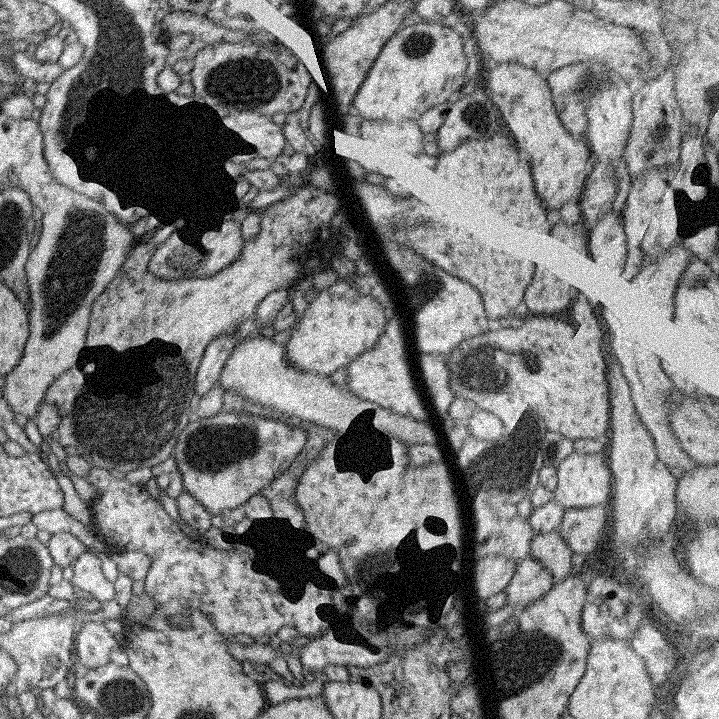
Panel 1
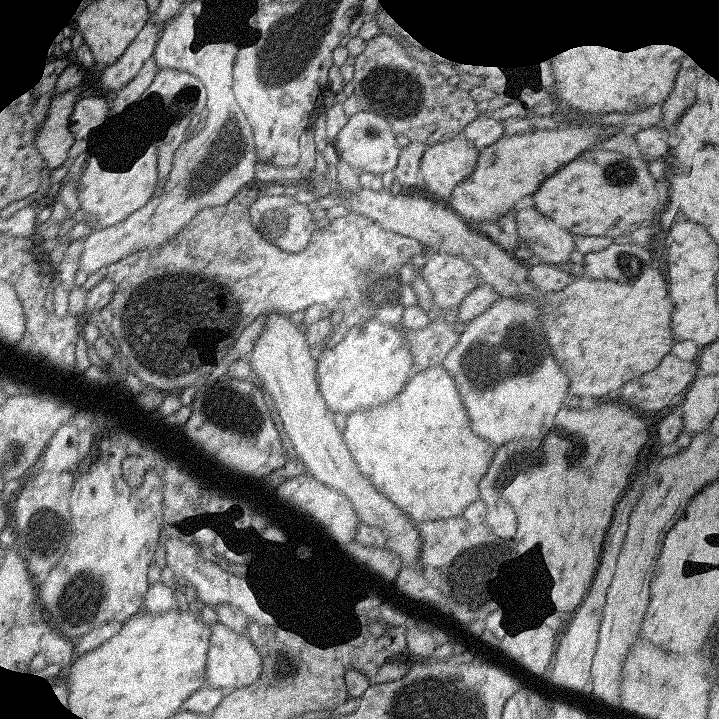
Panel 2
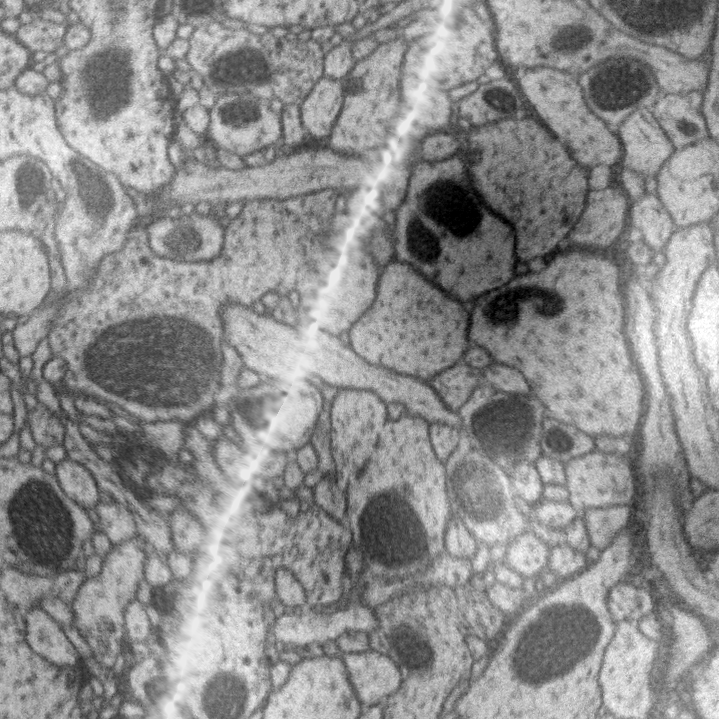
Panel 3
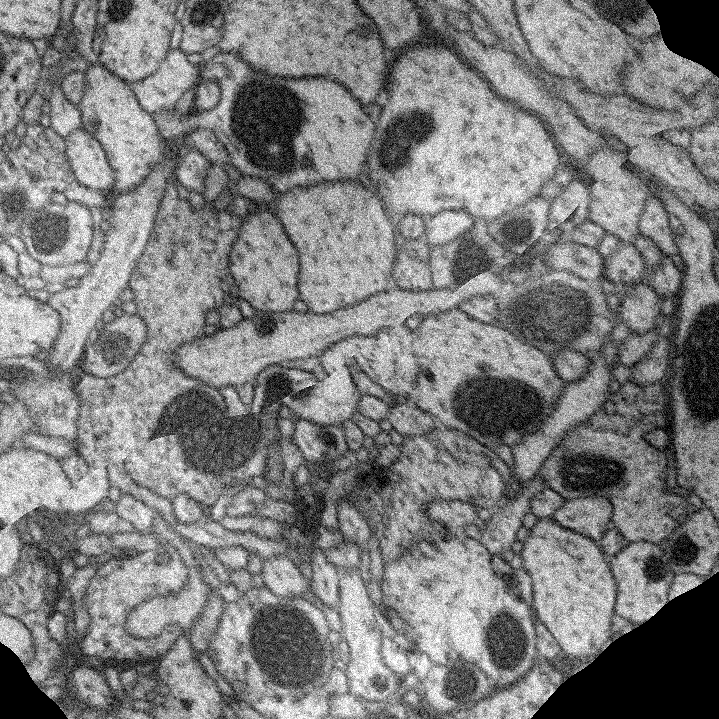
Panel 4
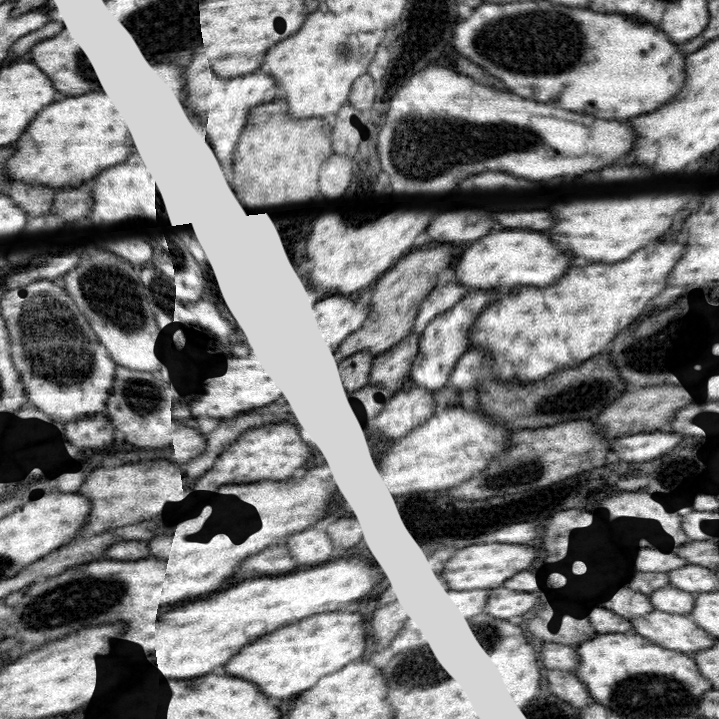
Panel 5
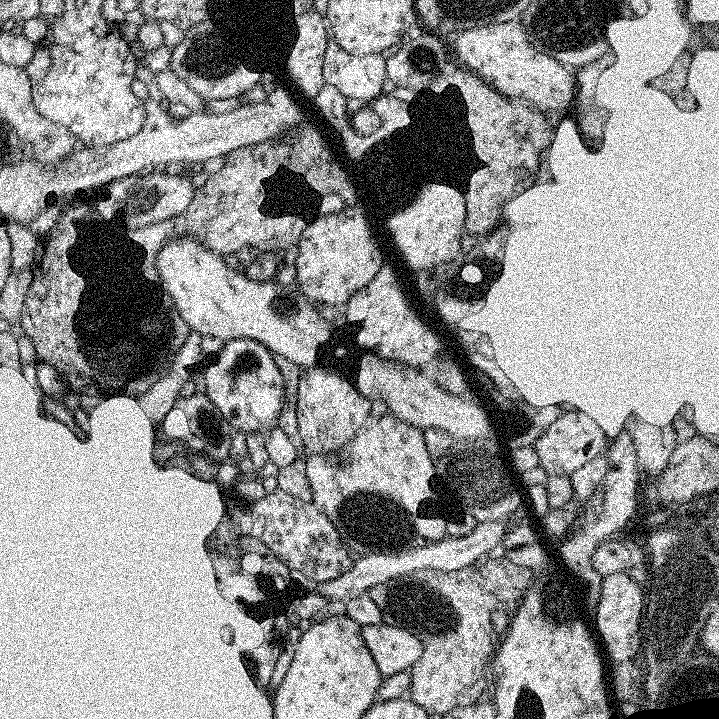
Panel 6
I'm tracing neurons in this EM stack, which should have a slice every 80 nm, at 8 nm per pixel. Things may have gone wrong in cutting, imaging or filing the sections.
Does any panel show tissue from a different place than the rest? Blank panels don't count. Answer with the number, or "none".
5

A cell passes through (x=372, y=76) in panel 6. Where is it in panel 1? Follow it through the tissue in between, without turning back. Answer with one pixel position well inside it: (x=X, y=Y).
(x=404, y=140)

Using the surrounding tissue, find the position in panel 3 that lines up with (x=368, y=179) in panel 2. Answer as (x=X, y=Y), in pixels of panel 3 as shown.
(x=256, y=160)

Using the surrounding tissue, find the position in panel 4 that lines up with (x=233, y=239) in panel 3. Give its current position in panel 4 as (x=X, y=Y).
(x=146, y=311)

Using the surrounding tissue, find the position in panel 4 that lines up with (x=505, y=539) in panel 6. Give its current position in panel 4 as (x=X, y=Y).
(x=621, y=356)

